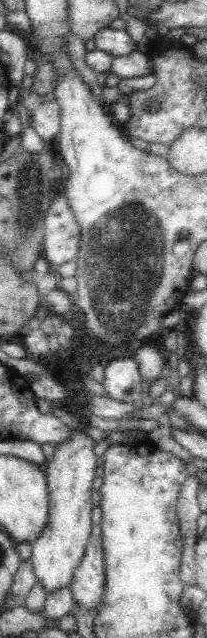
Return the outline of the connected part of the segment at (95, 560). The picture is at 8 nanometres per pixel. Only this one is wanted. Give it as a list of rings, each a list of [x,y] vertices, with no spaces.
[[[92,525],[82,561],[75,568],[71,590],[73,602],[97,612],[105,588],[102,525]]]

